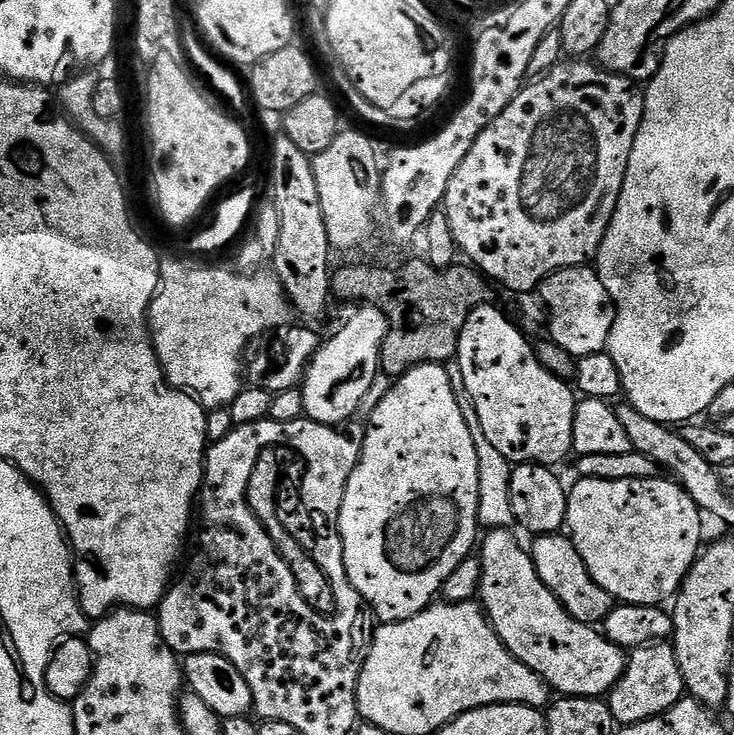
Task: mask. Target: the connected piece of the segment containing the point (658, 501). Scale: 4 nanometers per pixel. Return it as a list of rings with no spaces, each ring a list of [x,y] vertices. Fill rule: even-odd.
[[[580,478],[568,492],[566,528],[570,538],[594,582],[621,604],[671,601],[702,551],[700,509],[675,480],[660,479]]]

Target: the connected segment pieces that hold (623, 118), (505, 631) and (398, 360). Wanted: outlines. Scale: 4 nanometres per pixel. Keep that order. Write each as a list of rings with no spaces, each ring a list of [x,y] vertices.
[[[561,62],[544,76],[525,83],[520,93],[510,102],[510,106],[506,106],[506,110],[502,110],[502,114],[498,114],[498,118],[478,134],[474,146],[470,146],[470,154],[462,158],[458,170],[454,170],[454,178],[450,178],[450,186],[446,186],[442,210],[448,216],[450,230],[454,230],[457,249],[463,255],[465,252],[473,260],[469,261],[489,281],[497,280],[502,287],[509,288],[515,294],[535,293],[552,273],[561,272],[564,268],[578,268],[595,261],[602,246],[602,238],[610,226],[610,218],[618,206],[618,198],[622,194],[630,150],[634,150],[634,138],[644,117],[644,92],[637,81],[607,72],[595,63],[588,63],[592,62]]]
[[[507,528],[491,529],[479,545],[478,600],[484,615],[510,654],[537,672],[553,693],[561,697],[607,697],[624,673],[625,649],[610,642],[593,625],[578,622],[560,605],[546,582],[538,578],[531,551],[516,541],[514,533]]]
[[[427,259],[408,260],[397,268],[375,268],[372,264],[348,264],[345,268],[337,267],[332,274],[331,295],[340,300],[360,300],[365,305],[380,309],[387,318],[388,334],[380,351],[380,370],[386,377],[399,378],[406,375],[412,368],[423,364],[447,365],[458,350],[460,331],[466,318],[480,304],[489,303],[489,281],[475,267],[435,268],[428,264]]]

